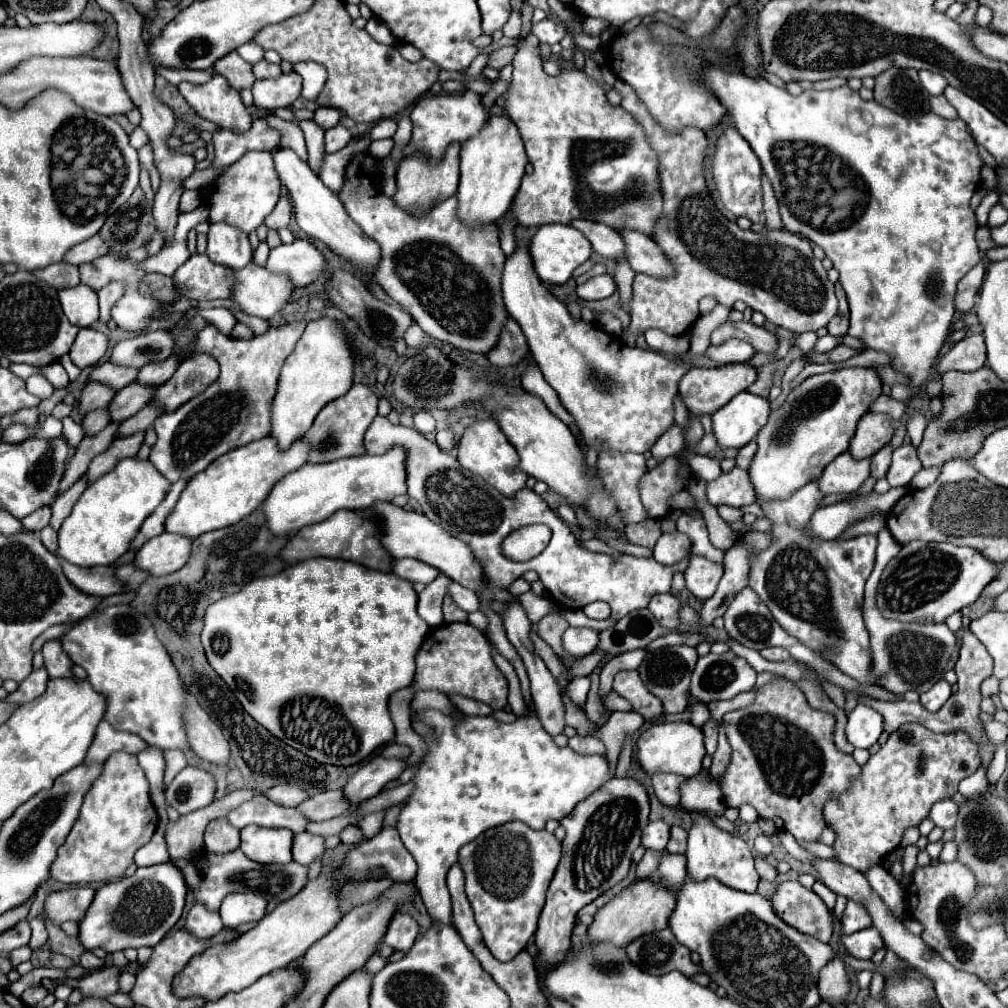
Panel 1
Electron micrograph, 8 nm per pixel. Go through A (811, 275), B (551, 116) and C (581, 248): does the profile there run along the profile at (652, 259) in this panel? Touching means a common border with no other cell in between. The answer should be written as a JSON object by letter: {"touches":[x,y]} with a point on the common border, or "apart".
{"A":{"touches":[663,255]},"B":{"touches":[636,230]},"C":"apart"}

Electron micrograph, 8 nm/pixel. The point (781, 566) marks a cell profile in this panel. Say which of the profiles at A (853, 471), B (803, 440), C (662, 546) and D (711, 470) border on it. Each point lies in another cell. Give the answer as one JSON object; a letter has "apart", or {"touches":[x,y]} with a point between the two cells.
{"A":{"touches":[819,488]},"B":{"touches":[790,495]},"C":"apart","D":"apart"}

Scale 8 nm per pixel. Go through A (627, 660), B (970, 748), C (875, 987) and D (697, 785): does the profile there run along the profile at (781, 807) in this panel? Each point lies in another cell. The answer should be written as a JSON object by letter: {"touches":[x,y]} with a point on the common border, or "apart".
{"A":"apart","B":{"touches":[836,795]},"C":"apart","D":{"touches":[720,792]}}

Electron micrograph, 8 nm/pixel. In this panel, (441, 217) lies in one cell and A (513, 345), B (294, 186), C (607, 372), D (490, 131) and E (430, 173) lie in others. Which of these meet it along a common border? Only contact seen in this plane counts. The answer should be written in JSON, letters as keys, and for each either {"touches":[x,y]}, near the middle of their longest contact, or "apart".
{"A":{"touches":[498,335]},"B":{"touches":[362,230]},"C":{"touches":[500,287]},"D":{"touches":[464,221]},"E":{"touches":[422,213]}}

